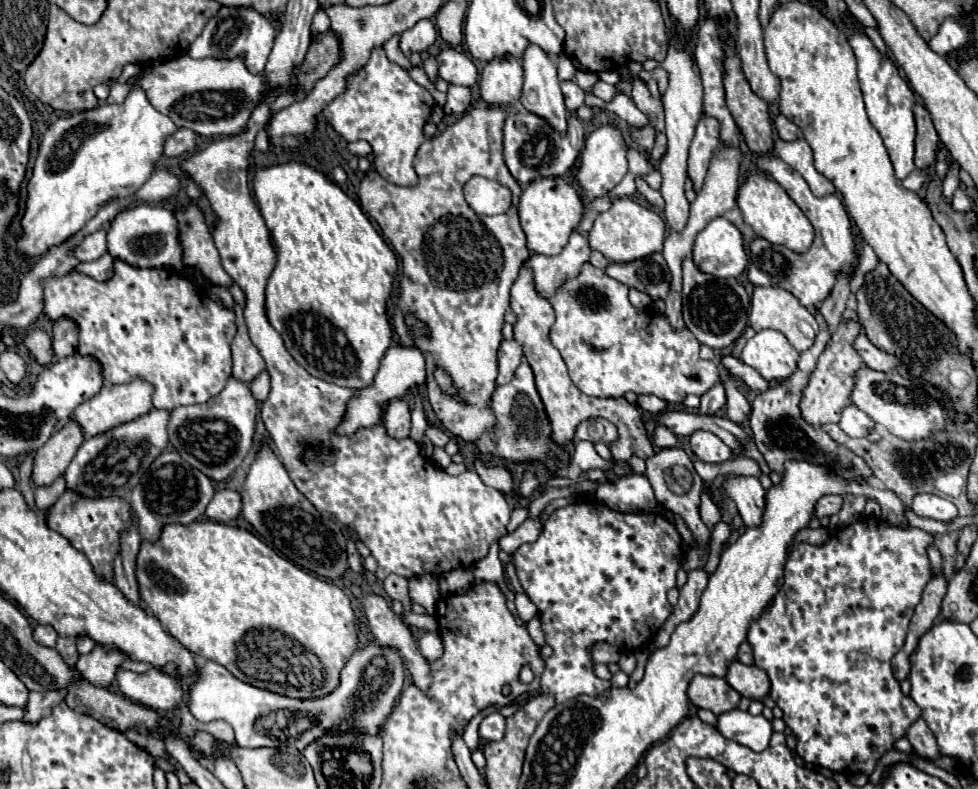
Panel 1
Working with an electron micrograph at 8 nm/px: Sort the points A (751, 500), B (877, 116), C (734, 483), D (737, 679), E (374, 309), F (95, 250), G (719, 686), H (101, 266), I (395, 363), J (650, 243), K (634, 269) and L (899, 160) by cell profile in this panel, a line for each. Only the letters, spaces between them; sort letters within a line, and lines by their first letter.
A C
B L
D
E
F
G
H
I
J
K

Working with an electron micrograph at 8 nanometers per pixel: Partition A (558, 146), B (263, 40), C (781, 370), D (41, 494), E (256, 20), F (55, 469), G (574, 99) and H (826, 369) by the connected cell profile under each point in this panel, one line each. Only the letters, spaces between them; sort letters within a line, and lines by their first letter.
A
B E
C
D
F
G
H

